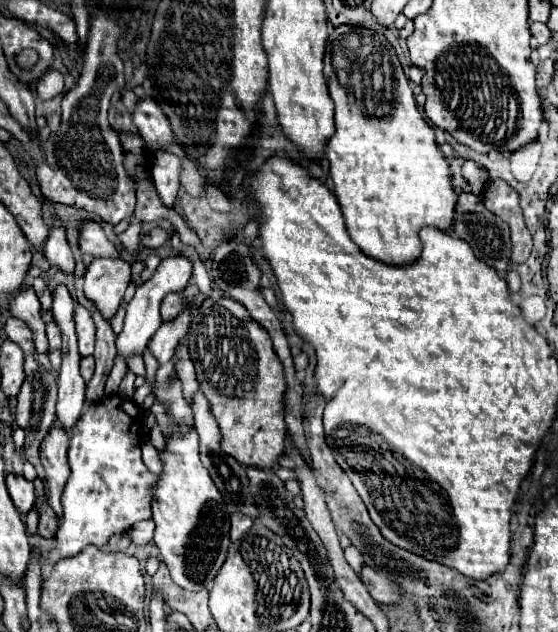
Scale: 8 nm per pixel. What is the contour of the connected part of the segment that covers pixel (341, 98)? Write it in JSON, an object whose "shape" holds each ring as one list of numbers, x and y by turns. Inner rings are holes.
{"shape":[[339,25,327,39,325,79,335,103,335,133,325,143,333,191,345,217,349,237,365,255,385,263,413,263,419,257,419,231,425,225,447,231,457,193,449,181,449,165,435,143,433,127,421,117,395,49,385,35,359,25]]}

